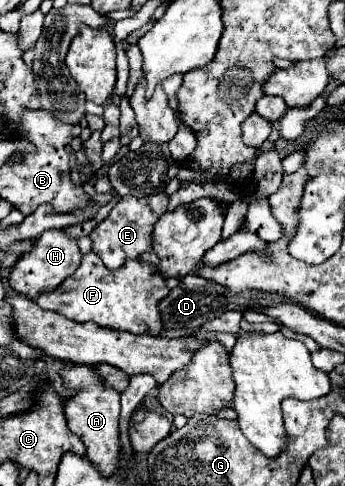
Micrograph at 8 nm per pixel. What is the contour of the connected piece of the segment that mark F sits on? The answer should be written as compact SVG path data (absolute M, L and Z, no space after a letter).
M93 254L81 258L79 268L53 292L43 292L35 302L45 308L59 312L73 322L95 322L97 326L111 330L125 330L131 334L159 336L163 320L159 314L159 302L169 294L161 274L155 274L155 266L141 264L139 260L127 260L119 270L109 270Z

